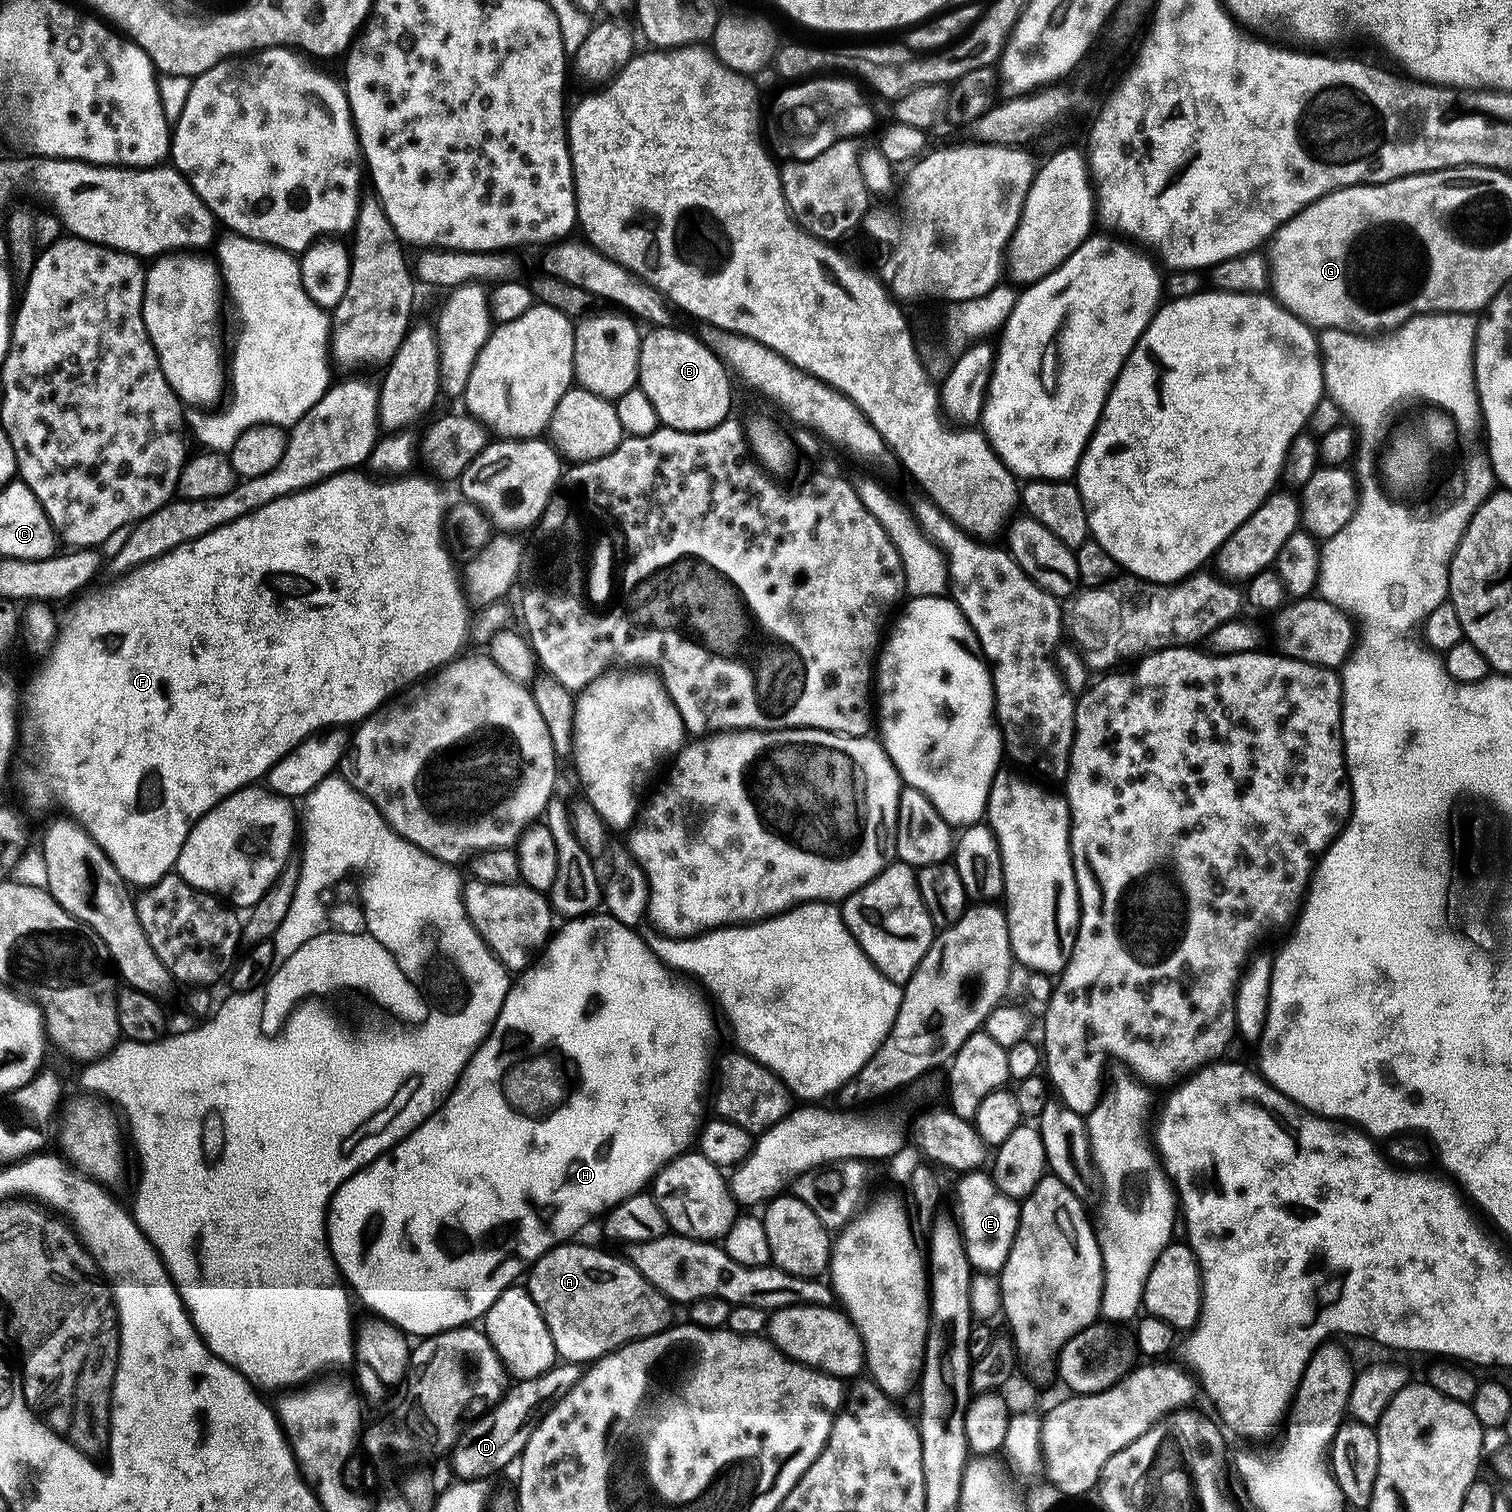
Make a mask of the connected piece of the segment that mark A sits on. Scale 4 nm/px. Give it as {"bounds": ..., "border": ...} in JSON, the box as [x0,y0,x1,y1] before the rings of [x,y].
{"bounds":[526,1242,673,1366],"border":[[[565,1242],[551,1248],[532,1265],[526,1276],[528,1293],[534,1298],[550,1330],[556,1355],[561,1361],[587,1366],[607,1352],[613,1352],[623,1344],[629,1344],[631,1340],[653,1336],[655,1332],[662,1332],[673,1323],[673,1305],[670,1300],[626,1259],[576,1243]]]}

